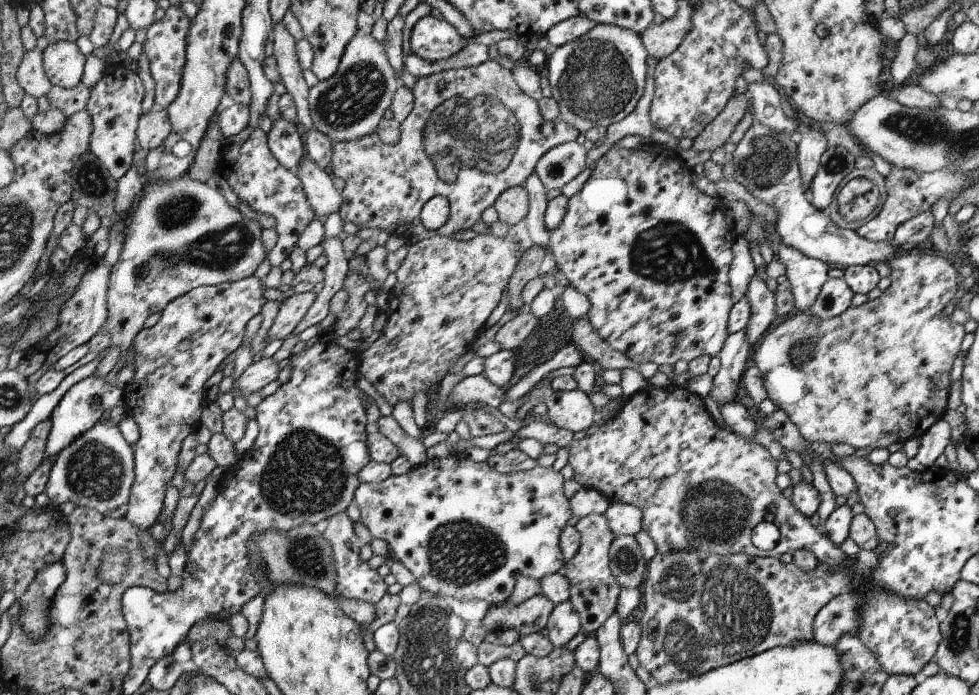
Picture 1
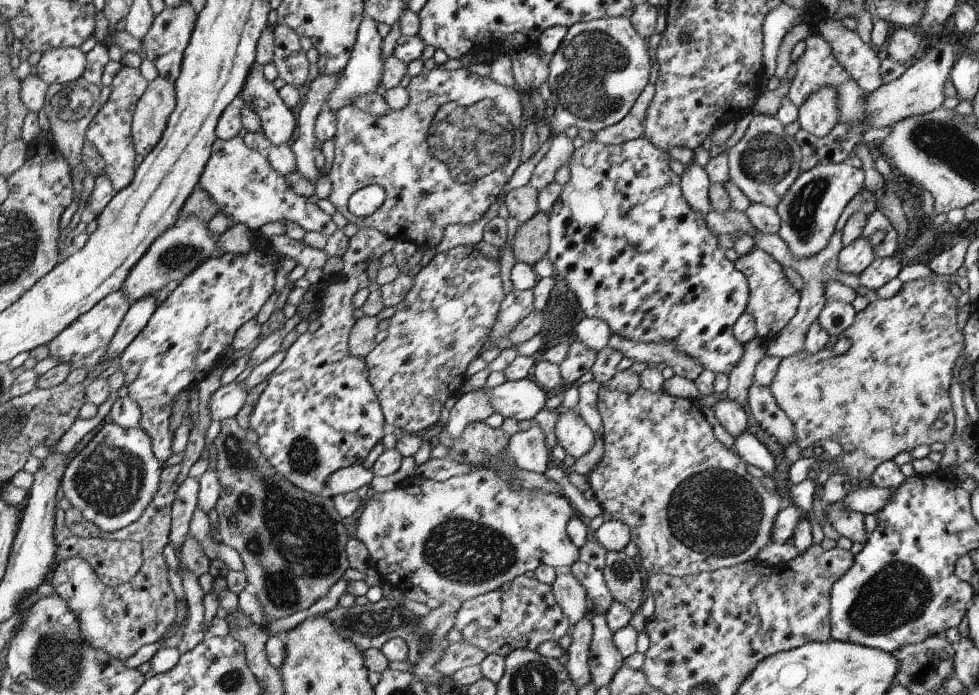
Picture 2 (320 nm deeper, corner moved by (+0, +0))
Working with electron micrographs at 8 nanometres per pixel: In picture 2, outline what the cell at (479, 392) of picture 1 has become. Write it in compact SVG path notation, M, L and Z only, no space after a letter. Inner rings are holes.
M530 378L507 381L496 388L484 385L482 388L473 389L465 383L461 387L462 394L476 392L476 390L488 392L490 404L496 413L504 418L514 418L518 422L533 421L536 414L543 410L547 401L546 391Z

